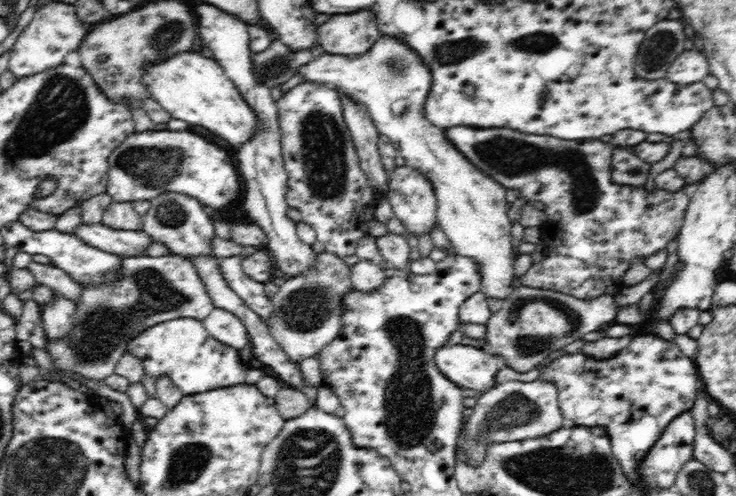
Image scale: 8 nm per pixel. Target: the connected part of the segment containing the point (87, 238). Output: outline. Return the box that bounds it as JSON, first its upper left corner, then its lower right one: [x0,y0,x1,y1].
[72,223,152,257]

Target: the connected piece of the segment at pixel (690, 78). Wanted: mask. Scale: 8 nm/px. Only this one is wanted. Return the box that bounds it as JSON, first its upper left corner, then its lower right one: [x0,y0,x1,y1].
[665,48,711,86]

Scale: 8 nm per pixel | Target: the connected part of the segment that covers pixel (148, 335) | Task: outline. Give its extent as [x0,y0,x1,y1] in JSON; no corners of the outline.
[126,318,251,396]

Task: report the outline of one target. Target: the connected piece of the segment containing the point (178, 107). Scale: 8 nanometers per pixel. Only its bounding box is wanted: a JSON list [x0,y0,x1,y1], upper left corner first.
[143,51,255,146]

